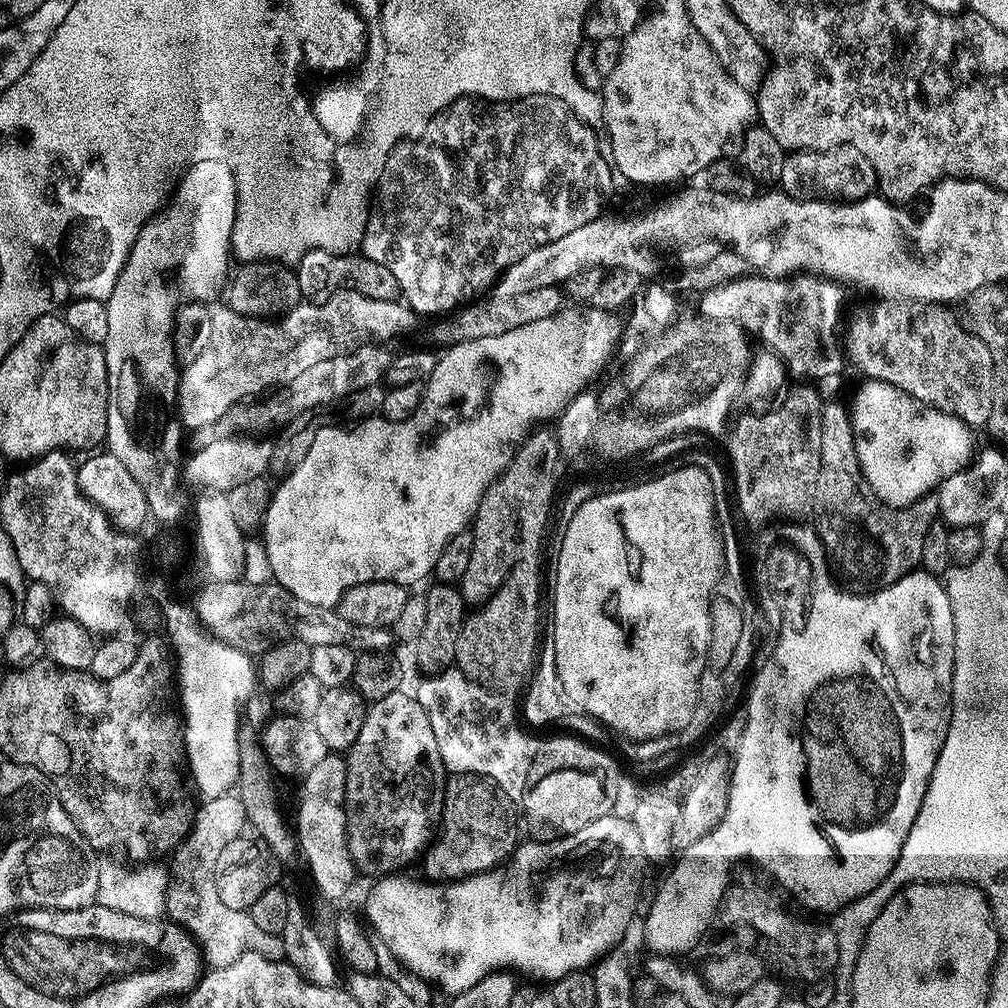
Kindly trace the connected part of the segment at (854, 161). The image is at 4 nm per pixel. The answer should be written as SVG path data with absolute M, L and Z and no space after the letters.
M835 144L830 150L821 152L788 152L782 162L779 187L787 196L798 196L802 200L835 200L851 202L873 195L877 187L876 175L870 162L854 146Z

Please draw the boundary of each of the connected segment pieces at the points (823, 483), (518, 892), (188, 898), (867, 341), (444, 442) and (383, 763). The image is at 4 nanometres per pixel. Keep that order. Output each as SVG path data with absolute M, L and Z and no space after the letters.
M825 403L820 410L820 421L822 462L816 495L812 498L816 512L814 527L828 557L831 575L853 594L876 592L920 568L926 534L940 515L938 498L935 494L922 496L905 508L883 504L874 490L870 490L860 469L849 409L845 405L843 408L840 404Z
M613 814L598 818L594 822L590 822L590 826L582 826L582 830L578 830L569 836L550 841L529 839L527 843L517 843L511 855L503 861L502 867L504 869L500 873L496 870L480 872L477 876L467 876L462 880L445 884L440 882L423 882L424 884L419 884L416 880L402 880L398 878L399 876L377 879L380 881L369 890L368 901L364 904L364 912L368 915L369 925L367 924L367 927L371 929L375 939L381 945L384 943L388 947L389 954L398 963L405 964L418 979L425 980L426 983L433 984L436 988L441 988L442 991L448 992L447 994L470 990L470 986L482 982L482 978L501 970L511 970L521 977L523 977L522 975L533 976L536 980L551 982L571 972L587 969L600 957L613 951L611 948L624 936L624 927L631 920L634 920L636 893L639 889L640 881L645 875L644 868L646 869L646 861L642 854L642 841L638 838L638 830L634 826L632 819L627 815L619 816L619 814Z
M236 794L204 800L195 809L187 836L175 845L172 868L167 869L168 887L164 890L164 912L173 924L180 925L198 945L205 961L212 968L225 968L242 954L258 954L267 960L284 960L283 935L266 934L254 923L251 911L230 910L218 898L214 886L214 866L222 846L245 835L248 824L246 809Z
M876 302L873 308L860 308L852 316L852 321L848 324L848 336L843 337L842 347L846 353L847 361L861 372L861 377L870 380L882 380L887 384L892 384L898 390L910 394L919 404L929 408L937 408L940 412L945 412L951 416L956 416L964 424L973 430L983 429L987 425L990 414L992 413L992 359L990 350L982 346L974 334L970 334L961 326L957 313L951 307L942 304L921 304L919 302Z
M565 306L560 311L554 313L553 316L542 318L536 322L526 322L526 326L518 326L518 330L506 330L506 334L494 334L494 338L478 338L477 340L463 340L461 344L453 344L443 349L439 353L436 365L432 373L428 375L424 384L424 393L422 394L422 402L418 406L418 410L414 410L414 414L410 414L410 418L406 418L402 422L390 422L383 418L369 418L353 423L351 426L337 426L335 428L320 428L318 434L314 434L314 443L310 445L306 458L299 466L294 466L294 470L289 472L287 476L279 481L280 485L275 485L272 499L268 502L268 508L264 511L264 519L262 521L262 533L264 532L264 556L268 559L268 568L272 571L271 579L275 583L281 584L286 590L290 590L290 594L294 594L294 598L302 598L306 602L311 602L314 606L326 606L327 608L336 608L340 599L346 594L346 590L350 590L356 584L365 584L366 582L374 582L375 580L385 580L386 582L394 582L395 584L403 584L405 586L413 586L419 580L424 580L427 576L431 577L436 570L438 562L438 554L442 554L442 546L446 546L446 542L450 542L452 536L458 535L465 531L471 525L478 506L482 502L482 498L495 480L504 472L504 467L512 461L512 454L516 451L518 445L523 441L524 437L529 435L537 427L539 420L548 420L556 418L563 412L567 404L571 402L579 394L579 392L587 389L588 384L600 372L600 367L607 362L612 356L612 351L616 348L616 343L620 340L620 328L616 324L612 324L611 315L606 314L605 309L599 306Z
M397 690L386 694L386 698L371 701L367 705L364 721L362 722L362 730L358 730L358 738L352 743L352 747L346 753L348 765L346 766L346 794L344 795L344 803L342 805L345 814L348 815L348 845L350 846L350 854L355 862L357 869L361 873L364 872L380 872L376 874L392 874L403 864L408 864L424 847L428 844L428 839L433 839L434 825L437 823L438 817L442 812L442 801L444 798L444 786L446 783L446 769L442 758L438 754L438 742L434 739L434 732L430 730L430 720L426 718L426 712L422 710L422 706L416 700L415 695L408 696L403 690Z

